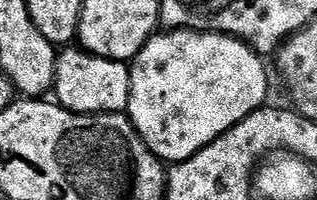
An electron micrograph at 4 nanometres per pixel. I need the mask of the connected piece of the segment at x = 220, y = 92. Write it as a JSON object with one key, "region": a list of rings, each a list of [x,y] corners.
{"region":[[[164,30],[153,34],[136,59],[131,61],[132,89],[126,115],[158,159],[169,165],[181,164],[214,142],[214,138],[226,134],[226,130],[242,122],[242,118],[265,107],[268,72],[260,60],[263,59],[250,45],[237,36],[227,36],[225,32]]]}

